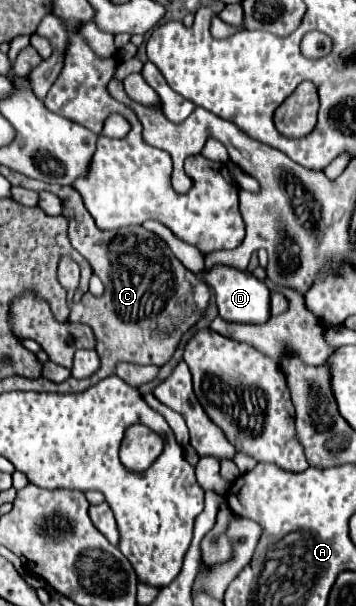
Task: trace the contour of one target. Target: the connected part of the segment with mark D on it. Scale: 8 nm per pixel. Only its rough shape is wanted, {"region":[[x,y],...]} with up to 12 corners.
{"region":[[233,267],[203,271],[219,315],[263,325],[269,287]]}

